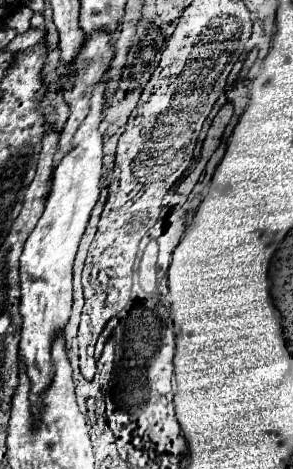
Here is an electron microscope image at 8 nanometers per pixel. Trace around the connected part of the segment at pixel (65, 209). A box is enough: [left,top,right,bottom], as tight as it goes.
[20,83,106,411]

